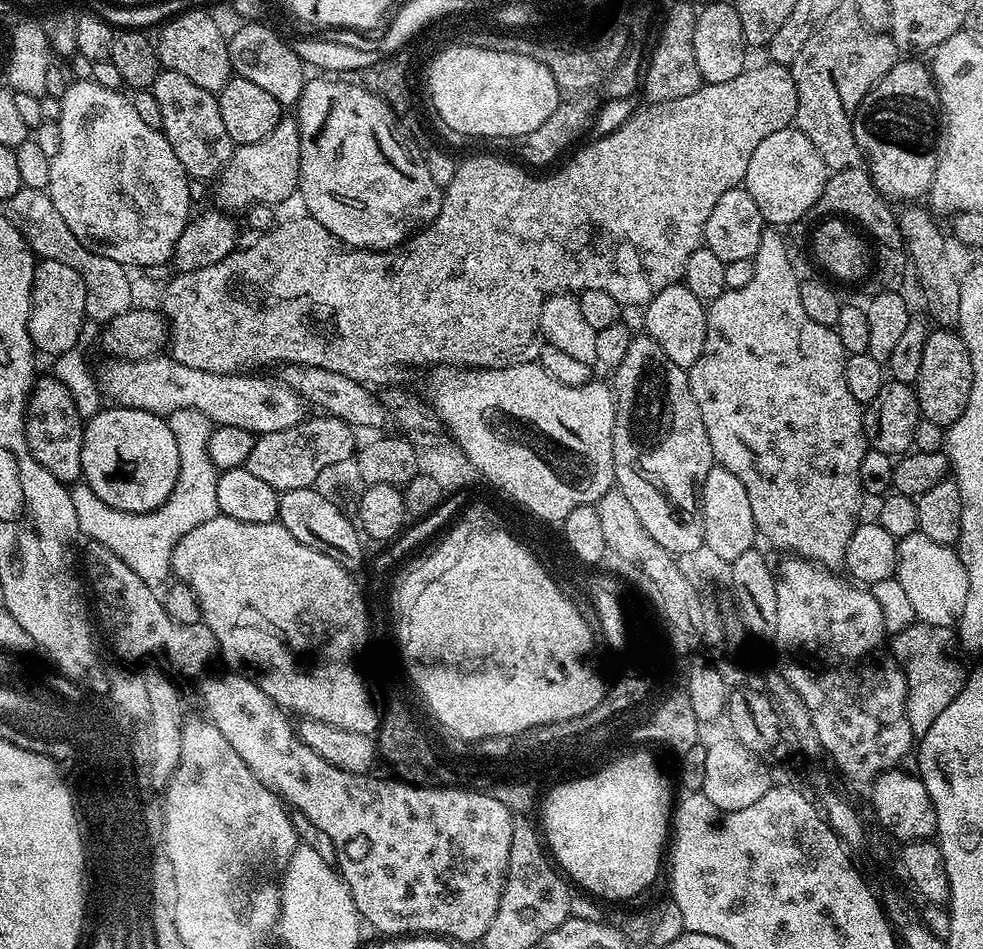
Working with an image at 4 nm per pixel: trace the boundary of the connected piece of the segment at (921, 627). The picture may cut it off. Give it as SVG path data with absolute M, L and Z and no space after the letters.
M915 622L894 636L890 644L899 665L904 669L908 682L908 717L913 733L923 734L930 730L934 718L954 702L964 688L966 671L956 657L958 636L952 628L943 628Z

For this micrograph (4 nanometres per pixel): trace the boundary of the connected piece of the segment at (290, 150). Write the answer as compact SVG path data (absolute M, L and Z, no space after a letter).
M281 118L262 142L239 145L215 184L216 200L220 203L217 205L224 210L244 210L257 202L276 206L279 200L295 197L300 187L300 135L295 119Z

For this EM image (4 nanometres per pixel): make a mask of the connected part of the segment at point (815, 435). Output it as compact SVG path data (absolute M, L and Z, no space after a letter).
M765 227L762 242L758 242L758 250L754 257L754 278L741 288L729 288L717 300L707 305L708 325L706 326L706 342L702 346L702 354L692 367L687 369L690 390L694 394L694 402L698 402L698 410L702 414L702 422L706 426L706 434L710 434L710 450L712 459L717 465L730 474L738 477L738 482L746 486L746 494L750 494L750 510L754 510L754 522L757 533L764 536L784 554L802 556L805 560L813 560L829 570L844 568L846 546L850 546L850 534L854 534L857 524L861 523L860 507L866 501L866 493L860 481L862 458L870 449L864 436L864 408L850 394L846 386L846 362L849 353L844 351L835 328L822 326L822 322L814 322L802 307L800 293L801 277L796 276L796 268L788 257L788 244L779 227Z

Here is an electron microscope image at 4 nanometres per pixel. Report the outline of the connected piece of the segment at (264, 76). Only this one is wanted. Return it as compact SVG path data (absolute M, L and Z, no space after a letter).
M244 22L238 32L228 42L228 53L235 75L254 82L262 90L267 90L282 106L295 105L304 93L304 61L296 53L291 43L287 44L264 22Z

